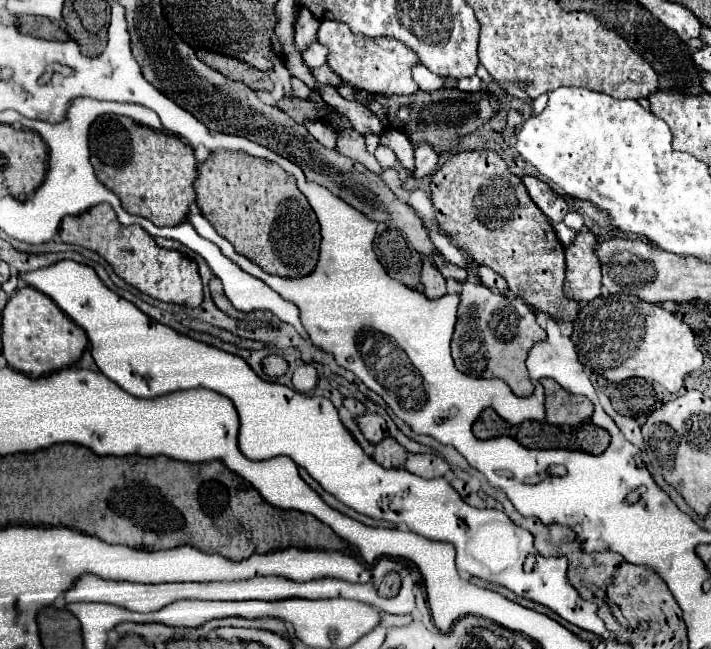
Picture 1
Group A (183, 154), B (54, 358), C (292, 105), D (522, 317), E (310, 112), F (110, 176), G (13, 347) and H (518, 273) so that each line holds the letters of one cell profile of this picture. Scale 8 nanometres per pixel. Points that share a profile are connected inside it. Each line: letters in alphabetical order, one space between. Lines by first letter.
A F
B G
C E
D
H

